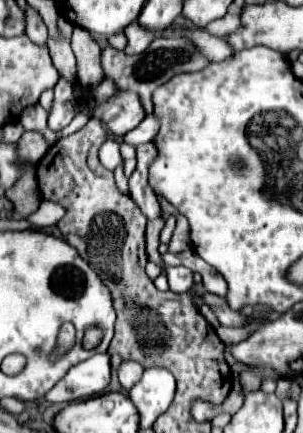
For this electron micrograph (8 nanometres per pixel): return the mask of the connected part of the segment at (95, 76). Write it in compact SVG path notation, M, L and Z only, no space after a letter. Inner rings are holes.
M74 27L72 51L78 61L78 81L84 83L90 91L96 89L104 79L104 71L100 65L100 57L102 57L100 45L90 39L90 33L86 29Z

